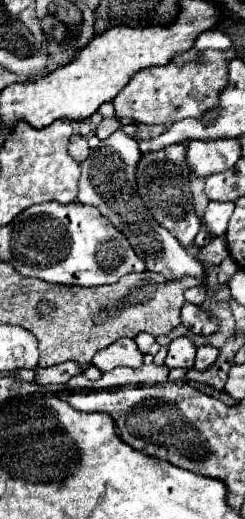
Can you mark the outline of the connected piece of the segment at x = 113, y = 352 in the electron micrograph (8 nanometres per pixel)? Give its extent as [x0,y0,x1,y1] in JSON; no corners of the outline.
[93,339,143,373]

